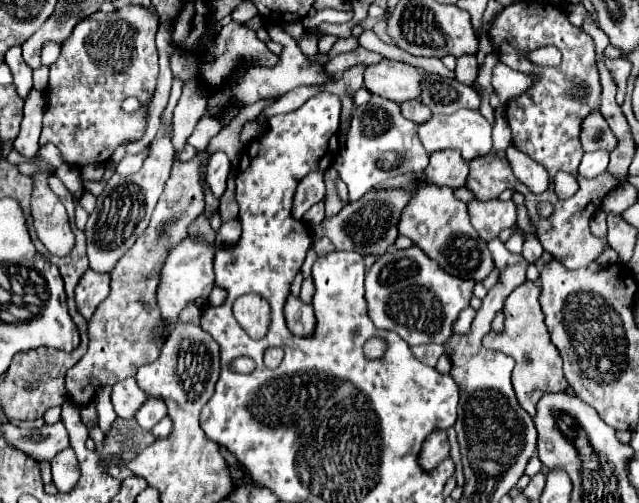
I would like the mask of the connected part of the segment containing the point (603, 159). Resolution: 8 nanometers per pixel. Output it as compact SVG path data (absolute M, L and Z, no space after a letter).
M599 149L599 151L583 155L583 161L579 165L579 173L583 177L595 177L595 175L603 173L607 169L607 165L609 165L609 153Z

